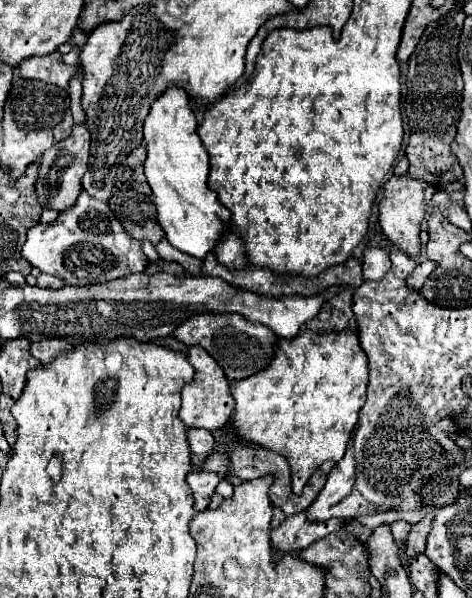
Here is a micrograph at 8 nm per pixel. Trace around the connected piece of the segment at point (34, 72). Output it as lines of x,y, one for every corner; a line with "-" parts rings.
58,50
46,56
26,58
18,68
20,68
22,78
42,80
46,84
56,84
60,88
68,88
72,74
78,70
78,66
66,66

